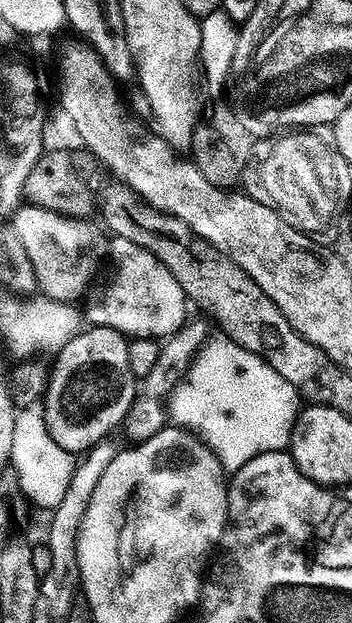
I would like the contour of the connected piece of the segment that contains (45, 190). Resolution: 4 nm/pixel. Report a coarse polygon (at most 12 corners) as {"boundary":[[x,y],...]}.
{"boundary":[[87,148],[45,151],[27,203],[88,218],[98,161]]}

